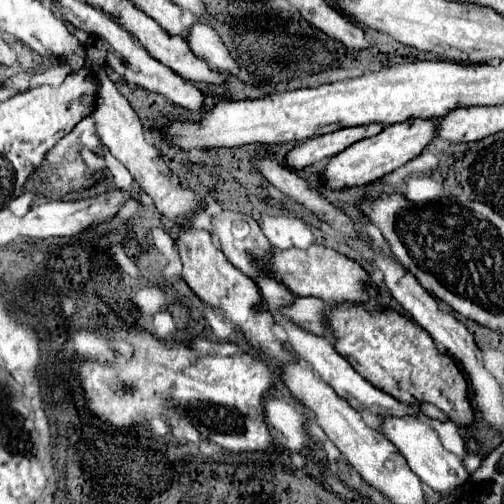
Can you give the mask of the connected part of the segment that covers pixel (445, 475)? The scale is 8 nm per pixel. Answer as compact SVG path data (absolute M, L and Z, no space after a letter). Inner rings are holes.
M405 416L405 418L383 418L383 434L397 446L397 450L405 456L409 468L435 492L441 496L455 494L457 488L461 488L469 480L469 472L463 466L461 456L449 452L443 448L437 432L423 424L417 416Z

